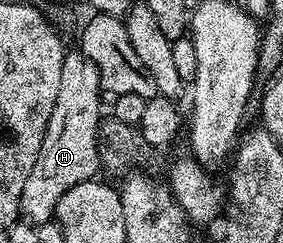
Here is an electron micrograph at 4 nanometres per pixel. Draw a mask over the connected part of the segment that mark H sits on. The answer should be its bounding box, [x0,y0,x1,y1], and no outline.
[20,50,102,224]

